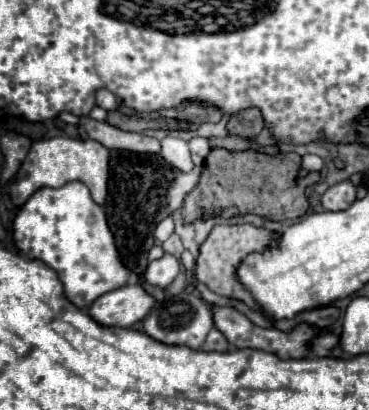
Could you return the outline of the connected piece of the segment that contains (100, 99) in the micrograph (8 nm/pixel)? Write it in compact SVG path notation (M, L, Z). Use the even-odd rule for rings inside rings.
M99 89L99 91L97 91L97 105L103 107L105 111L111 111L111 109L115 109L119 103L117 103L117 99L115 99L115 95L113 95L111 91Z

